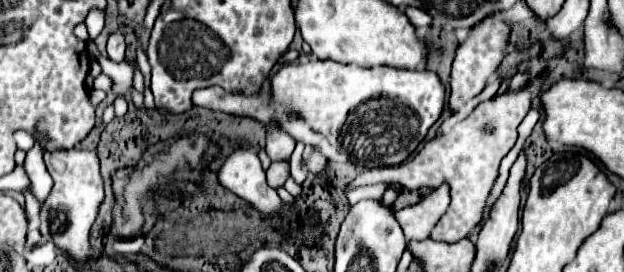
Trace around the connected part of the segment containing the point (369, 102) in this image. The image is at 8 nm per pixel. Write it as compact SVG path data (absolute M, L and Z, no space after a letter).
M313 60L313 62L305 62L305 64L287 64L283 66L273 78L271 78L271 106L277 110L277 112L283 112L287 118L299 118L303 120L313 132L321 134L327 138L327 142L341 154L347 154L349 160L353 164L359 164L363 162L365 168L377 168L377 166L397 166L401 164L403 160L409 158L411 152L415 152L415 148L423 142L427 130L433 126L433 122L441 116L441 110L445 106L445 88L439 80L439 76L435 72L429 72L429 70L397 70L397 68L387 68L387 66L375 66L375 68L361 68L361 66L355 66L355 64L339 64L339 62L333 62L333 60Z

